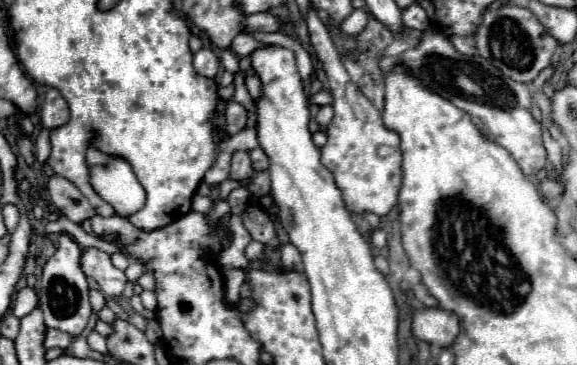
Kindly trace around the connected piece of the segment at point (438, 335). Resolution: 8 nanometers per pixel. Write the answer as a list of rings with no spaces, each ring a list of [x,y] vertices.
[[[427,308],[415,312],[413,334],[429,344],[449,348],[459,336],[459,316],[443,308]]]

